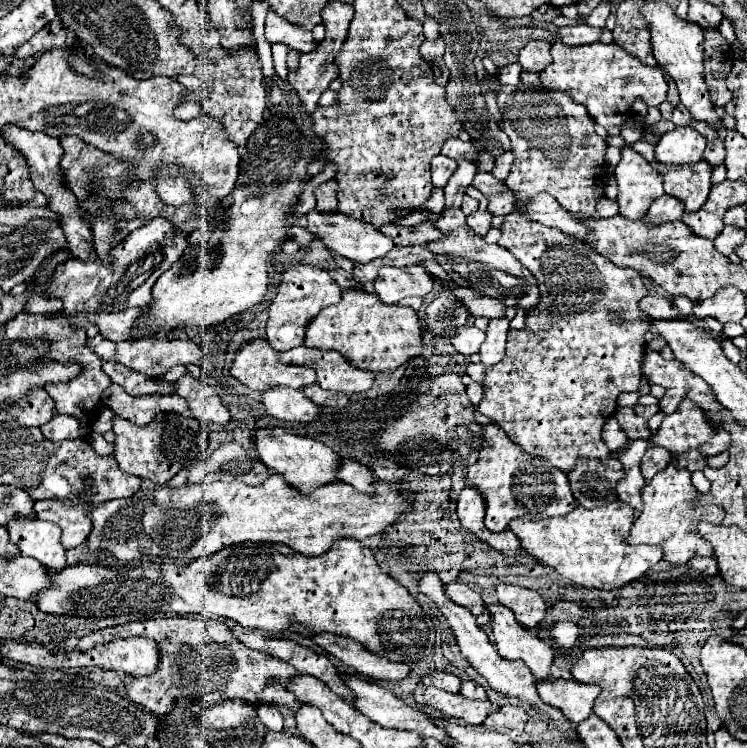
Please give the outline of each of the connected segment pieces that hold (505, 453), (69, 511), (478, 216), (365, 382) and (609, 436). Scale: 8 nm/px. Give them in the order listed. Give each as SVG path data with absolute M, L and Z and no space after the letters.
M487 424L483 426L483 448L479 460L469 466L467 482L473 484L487 502L485 526L493 532L501 532L513 518L541 520L551 516L565 516L575 508L575 498L569 490L567 474L559 472L541 456L525 454L517 444L505 436L505 430Z
M85 490L77 492L73 500L37 500L35 512L39 520L51 520L61 526L63 548L77 548L83 544L93 528L89 512L93 510L91 500L87 498Z
M477 210L477 212L473 212L473 214L467 216L467 224L469 224L469 228L473 232L477 232L477 236L485 236L489 232L489 228L491 228L491 218L493 216L487 210L485 212Z
M297 346L289 352L279 354L277 360L281 364L313 368L317 372L319 386L325 390L353 394L353 392L365 392L373 386L375 374L349 366L337 352L321 352L315 348Z
M613 416L605 422L605 428L603 428L603 442L605 442L611 450L623 448L623 446L629 442L627 436L625 436L625 432L621 430L621 426L615 422Z

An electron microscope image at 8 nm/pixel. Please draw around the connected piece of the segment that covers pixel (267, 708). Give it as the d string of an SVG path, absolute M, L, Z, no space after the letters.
M261 704L259 706L259 720L273 732L281 732L283 730L283 716L281 716L277 706Z

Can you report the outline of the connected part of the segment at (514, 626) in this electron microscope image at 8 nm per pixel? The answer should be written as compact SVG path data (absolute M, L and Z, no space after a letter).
M501 604L489 606L497 650L507 660L523 660L537 680L551 680L553 648L531 630L517 624L513 612Z

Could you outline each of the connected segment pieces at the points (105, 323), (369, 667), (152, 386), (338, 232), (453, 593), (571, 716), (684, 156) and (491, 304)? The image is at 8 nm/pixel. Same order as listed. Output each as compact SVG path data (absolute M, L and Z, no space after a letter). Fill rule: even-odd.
M131 308L117 314L87 314L87 318L91 324L99 326L105 338L113 342L123 342L129 340L129 332L133 332L133 324L137 324L137 316L141 316L141 312L145 312L145 308Z
M319 634L311 636L311 640L325 648L325 652L337 656L347 666L353 666L359 674L375 680L403 680L409 674L409 666L401 662L391 662L381 656L371 654L365 646L357 644L355 640L345 640L333 634Z
M103 362L103 372L111 378L111 382L123 386L123 390L129 396L141 396L141 394L173 394L175 384L167 384L157 378L145 378L123 364L117 362Z
M309 212L309 232L315 234L323 244L339 256L345 256L353 262L371 262L371 228L363 226L361 220L335 212ZM365 242L365 244L363 244Z
M451 582L451 584L445 586L445 594L447 594L449 600L457 602L459 606L469 608L469 610L475 614L479 626L483 626L483 624L489 622L489 612L487 612L487 608L485 608L485 602L483 602L481 594L475 592L475 590L471 590L467 584Z
M575 680L539 682L537 692L545 704L555 706L563 716L575 724L593 714L593 702L601 688L579 684Z
M675 128L665 132L655 146L655 162L683 166L703 158L705 138L693 128Z
M459 286L453 290L453 296L457 302L461 302L469 314L473 316L485 316L485 318L501 318L505 314L505 306L499 300L493 300L489 296L483 296L471 288Z

